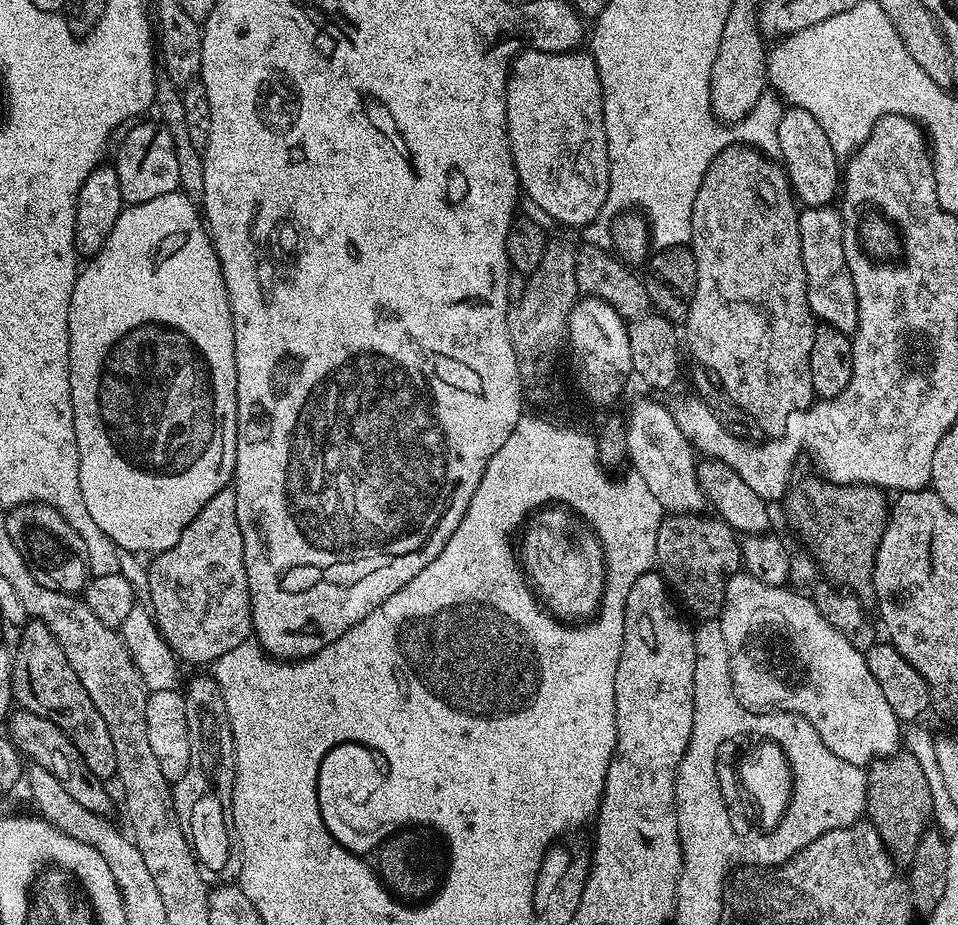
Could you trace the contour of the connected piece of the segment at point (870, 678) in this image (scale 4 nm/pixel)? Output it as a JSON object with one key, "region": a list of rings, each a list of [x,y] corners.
{"region":[[[743,570],[728,579],[724,609],[718,619],[730,650],[732,683],[740,703],[753,710],[777,708],[782,712],[797,712],[818,730],[827,748],[851,764],[868,766],[893,755],[902,744],[902,724],[894,710],[890,710],[890,702],[886,702],[886,694],[882,694],[880,680],[869,668],[865,653],[854,650],[854,646],[818,614],[811,595],[799,596],[790,589],[766,586],[766,582],[758,582],[758,578]]]}

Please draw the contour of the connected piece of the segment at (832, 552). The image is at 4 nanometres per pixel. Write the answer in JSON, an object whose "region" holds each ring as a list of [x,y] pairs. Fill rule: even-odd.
{"region":[[[800,480],[797,484],[795,481],[788,488],[787,495],[783,497],[784,512],[788,515],[793,530],[804,539],[805,546],[812,551],[813,558],[820,563],[821,570],[828,575],[825,577],[831,583],[855,592],[861,600],[871,601],[874,596],[872,579],[874,562],[884,528],[888,525],[889,497],[884,497],[887,496],[885,489],[879,486],[839,486],[820,480]]]}

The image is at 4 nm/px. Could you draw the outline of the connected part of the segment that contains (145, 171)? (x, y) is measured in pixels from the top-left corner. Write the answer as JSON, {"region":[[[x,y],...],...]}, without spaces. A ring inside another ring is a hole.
{"region":[[[155,119],[147,120],[133,123],[127,129],[129,132],[125,134],[114,161],[118,186],[122,190],[124,203],[128,206],[150,202],[150,198],[162,198],[162,194],[170,194],[180,187],[174,138],[170,138],[170,130],[166,130],[163,124]],[[144,122],[145,124],[140,124]]]}

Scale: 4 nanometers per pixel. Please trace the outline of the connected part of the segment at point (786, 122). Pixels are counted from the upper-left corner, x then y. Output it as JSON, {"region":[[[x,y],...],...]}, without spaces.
{"region":[[[785,107],[778,122],[778,142],[782,167],[797,201],[810,208],[831,205],[842,184],[842,164],[830,146],[830,138],[826,138],[826,130],[818,126],[818,118],[804,108]]]}

